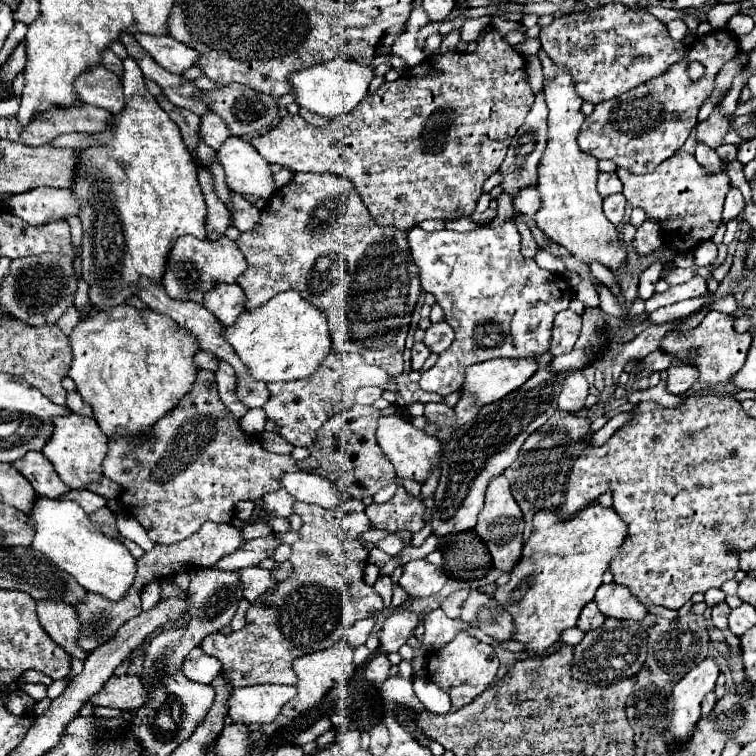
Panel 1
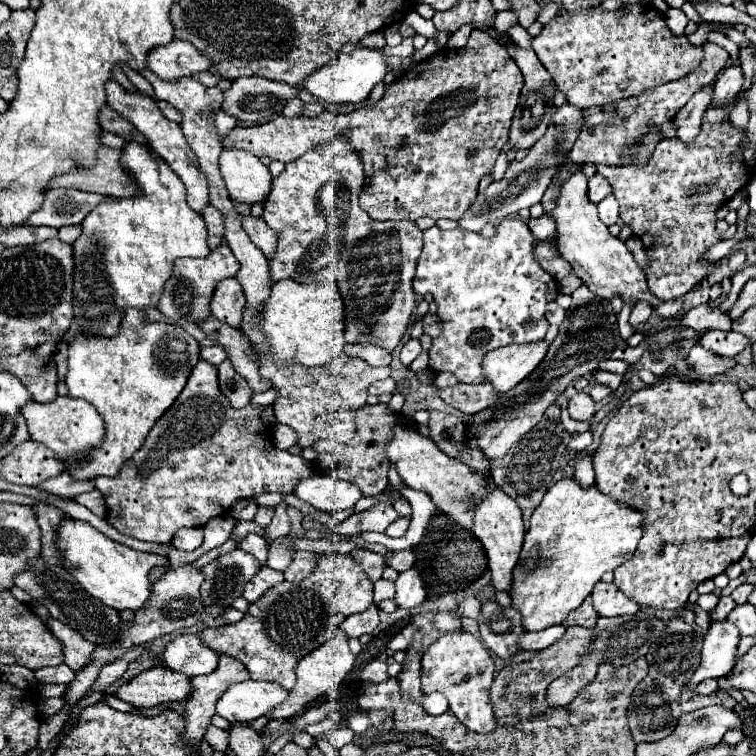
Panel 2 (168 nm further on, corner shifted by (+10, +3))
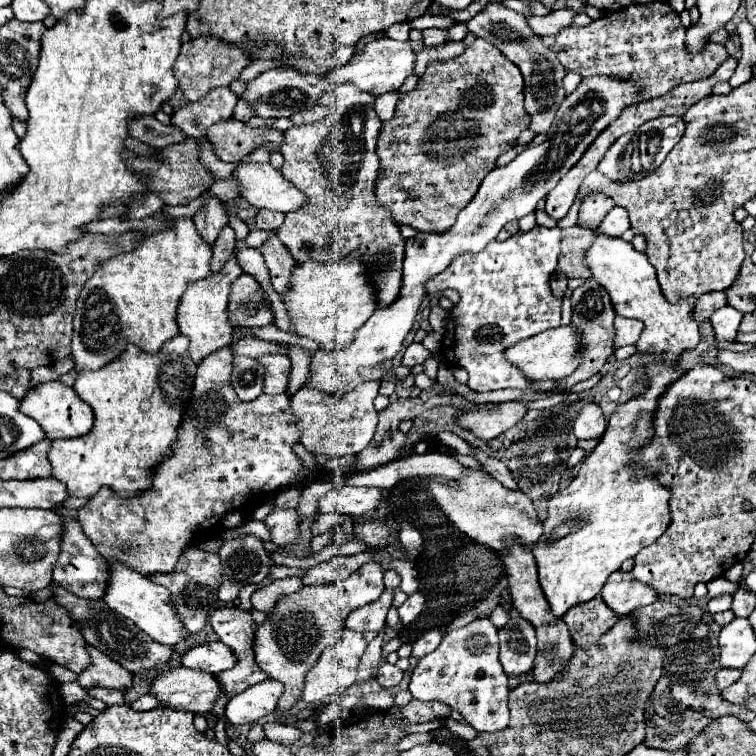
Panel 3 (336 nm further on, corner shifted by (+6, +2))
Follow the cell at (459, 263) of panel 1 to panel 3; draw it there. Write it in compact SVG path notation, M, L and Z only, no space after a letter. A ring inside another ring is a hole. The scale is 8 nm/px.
M534 226L530 232L516 232L504 242L492 240L478 254L466 252L464 256L456 256L456 260L452 260L452 264L444 272L436 274L430 280L430 284L426 284L428 294L446 288L452 288L460 294L460 300L450 308L448 326L442 340L442 356L448 364L456 364L468 372L470 376L468 386L472 390L490 392L500 388L528 388L532 384L524 378L520 370L516 370L502 358L502 352L508 346L524 340L526 336L534 336L544 330L560 326L562 300L554 298L550 290L550 278L556 268L558 254L560 254L560 228L550 230L544 226Z

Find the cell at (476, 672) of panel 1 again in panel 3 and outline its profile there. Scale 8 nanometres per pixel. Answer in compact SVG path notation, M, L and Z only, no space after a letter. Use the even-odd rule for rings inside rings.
M488 618L448 632L434 652L418 660L410 680L414 698L440 700L456 708L464 722L478 732L500 732L508 726L508 690L508 676L498 660L498 628Z

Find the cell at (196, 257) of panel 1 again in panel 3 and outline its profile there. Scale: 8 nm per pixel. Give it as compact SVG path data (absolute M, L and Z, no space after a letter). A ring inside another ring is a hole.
M252 230L244 240L238 240L236 242L236 248L234 248L234 254L232 258L224 264L224 268L220 268L220 272L216 274L210 274L208 278L204 280L196 280L192 284L188 284L184 296L180 298L180 304L178 304L178 310L176 310L176 322L178 322L178 328L184 336L190 338L190 358L198 362L202 362L202 358L206 358L208 354L228 346L232 342L232 324L228 322L228 316L226 316L226 308L228 308L228 294L230 294L230 284L244 272L242 266L238 264L238 252L244 248L244 246L260 246L262 240L268 238L268 232L262 232L262 230Z

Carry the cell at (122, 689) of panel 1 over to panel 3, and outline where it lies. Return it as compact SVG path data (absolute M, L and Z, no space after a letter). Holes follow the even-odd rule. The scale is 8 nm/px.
M172 668L152 682L150 694L166 708L206 714L220 696L220 686L208 672Z

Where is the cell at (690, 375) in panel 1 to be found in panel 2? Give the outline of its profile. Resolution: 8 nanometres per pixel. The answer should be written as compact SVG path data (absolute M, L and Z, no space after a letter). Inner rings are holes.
M694 345L690 349L688 355L688 363L690 363L690 377L714 377L714 375L722 375L728 369L736 367L738 361L734 357L722 357L710 349L704 349L702 345Z

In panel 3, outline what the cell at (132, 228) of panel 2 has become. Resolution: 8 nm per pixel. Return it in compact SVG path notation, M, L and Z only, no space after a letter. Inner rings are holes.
M164 216L168 222L168 228L156 234L142 236L136 242L136 248L132 252L120 252L104 264L98 264L92 278L86 280L74 314L74 334L72 334L72 356L76 360L74 370L70 370L66 376L60 376L60 382L66 386L74 384L74 378L78 370L98 370L110 360L118 358L126 344L136 344L138 348L144 348L146 352L158 352L160 346L178 334L176 326L176 306L180 296L186 290L186 284L190 280L206 278L210 274L210 258L212 258L212 246L204 244L200 240L200 234L196 232L192 218L172 218Z

